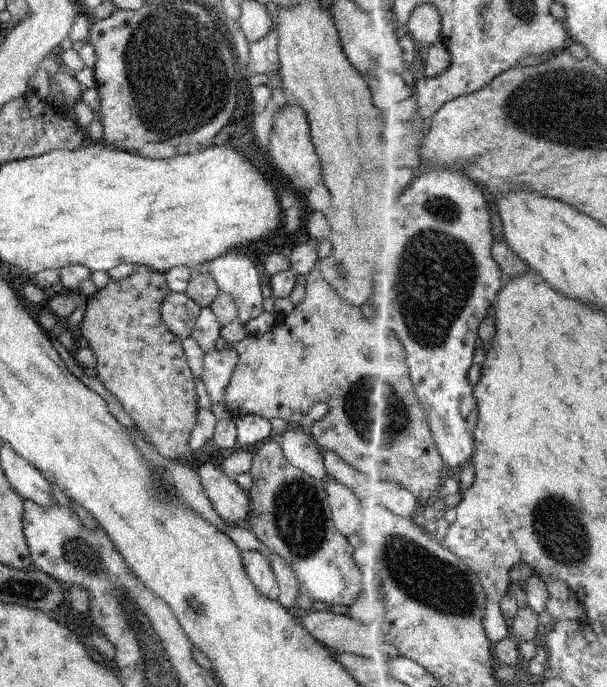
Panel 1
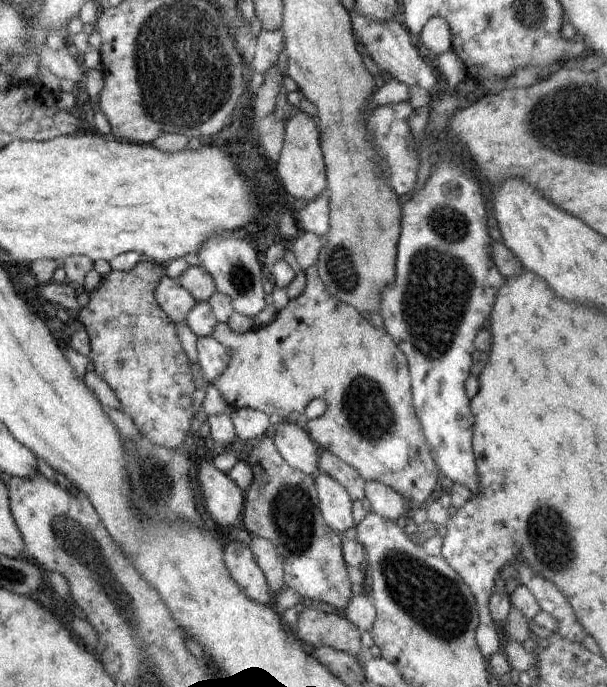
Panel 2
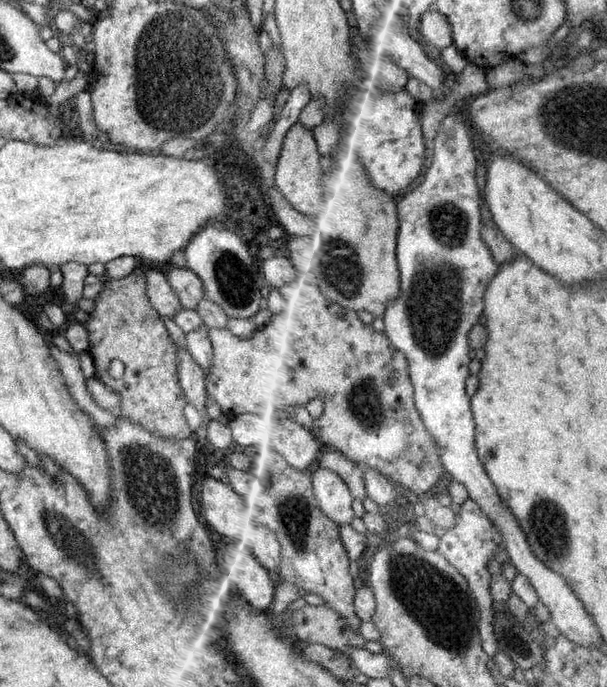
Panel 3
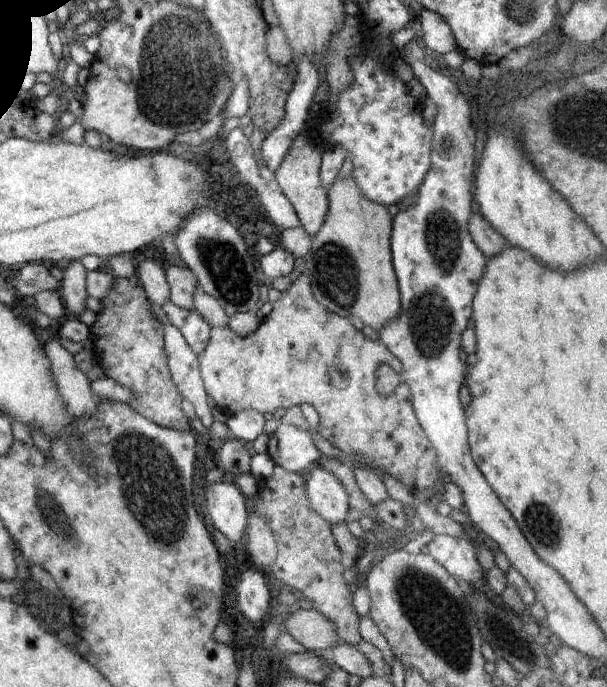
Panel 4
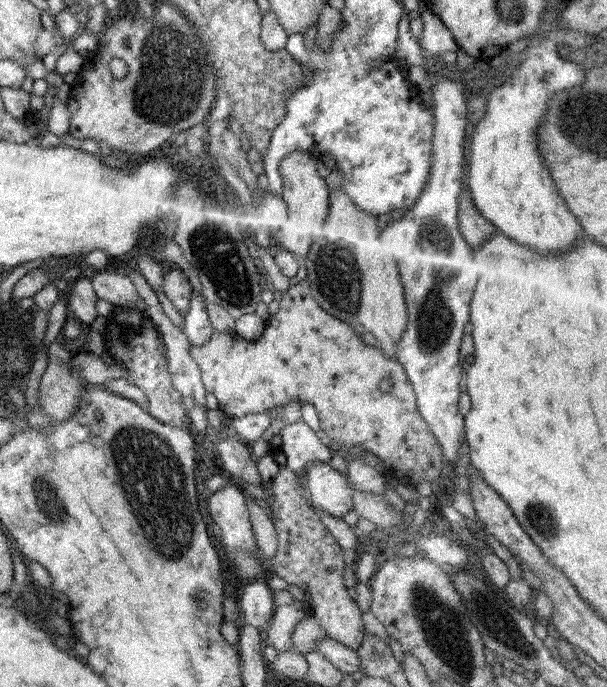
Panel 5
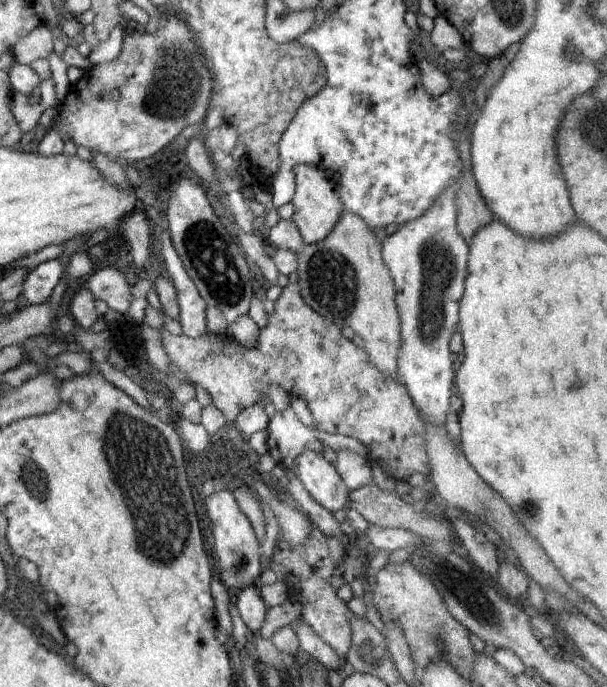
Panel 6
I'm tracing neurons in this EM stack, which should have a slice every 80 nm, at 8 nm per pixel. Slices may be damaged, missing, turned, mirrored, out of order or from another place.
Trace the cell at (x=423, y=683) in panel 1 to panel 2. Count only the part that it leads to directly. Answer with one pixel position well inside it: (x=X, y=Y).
(x=379, y=671)

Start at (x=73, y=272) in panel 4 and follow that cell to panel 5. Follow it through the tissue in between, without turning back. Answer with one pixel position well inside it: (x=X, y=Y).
(x=83, y=301)

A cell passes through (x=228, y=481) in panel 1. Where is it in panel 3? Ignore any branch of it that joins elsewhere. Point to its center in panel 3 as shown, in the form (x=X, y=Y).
(x=225, y=510)

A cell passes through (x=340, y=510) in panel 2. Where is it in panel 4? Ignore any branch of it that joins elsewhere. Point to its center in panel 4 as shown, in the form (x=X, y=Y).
(x=326, y=493)

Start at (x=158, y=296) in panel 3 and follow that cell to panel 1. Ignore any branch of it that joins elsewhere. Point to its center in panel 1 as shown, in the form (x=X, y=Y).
(x=180, y=312)

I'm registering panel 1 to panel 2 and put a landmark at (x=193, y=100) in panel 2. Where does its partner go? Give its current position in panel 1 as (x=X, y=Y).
(x=183, y=109)

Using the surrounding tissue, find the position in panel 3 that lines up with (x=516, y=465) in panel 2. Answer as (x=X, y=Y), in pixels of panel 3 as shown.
(x=518, y=461)

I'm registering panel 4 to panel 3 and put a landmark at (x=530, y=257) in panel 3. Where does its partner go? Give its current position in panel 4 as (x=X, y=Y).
(x=528, y=261)

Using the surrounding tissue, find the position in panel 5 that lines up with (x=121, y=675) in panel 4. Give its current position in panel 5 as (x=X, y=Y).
(x=126, y=677)

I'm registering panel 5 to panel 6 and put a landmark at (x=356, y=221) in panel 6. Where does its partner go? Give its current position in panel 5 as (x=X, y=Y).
(x=351, y=221)

